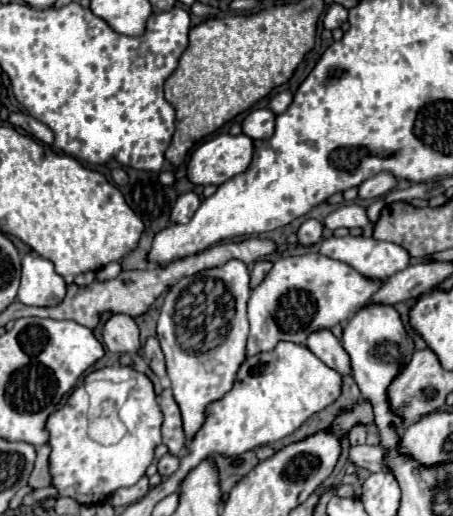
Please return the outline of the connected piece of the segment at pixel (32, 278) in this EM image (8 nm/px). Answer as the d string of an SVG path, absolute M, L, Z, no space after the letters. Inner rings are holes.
M25 254L17 298L27 306L55 306L65 298L65 280L47 258Z

